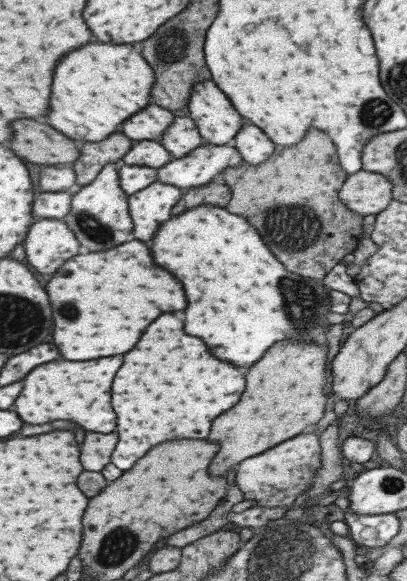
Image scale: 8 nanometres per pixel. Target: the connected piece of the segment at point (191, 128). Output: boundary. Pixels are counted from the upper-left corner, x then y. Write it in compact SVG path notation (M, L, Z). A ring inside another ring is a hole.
M176 116L174 123L160 137L160 143L176 159L186 157L190 151L204 144L204 139L198 133L198 126L190 116Z

